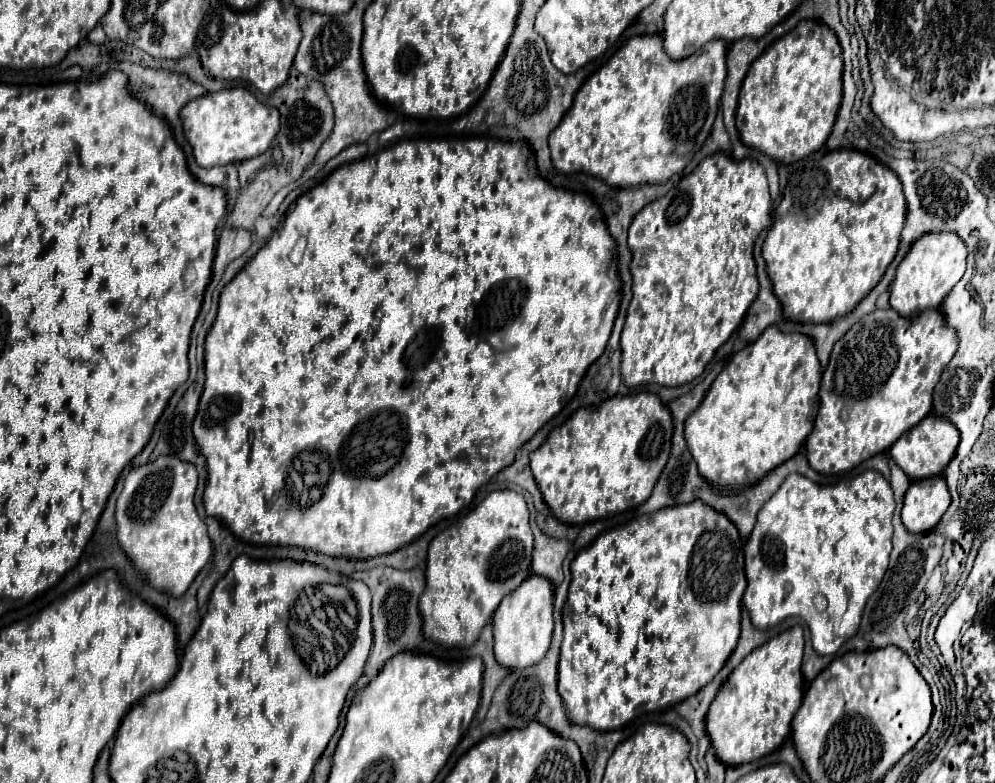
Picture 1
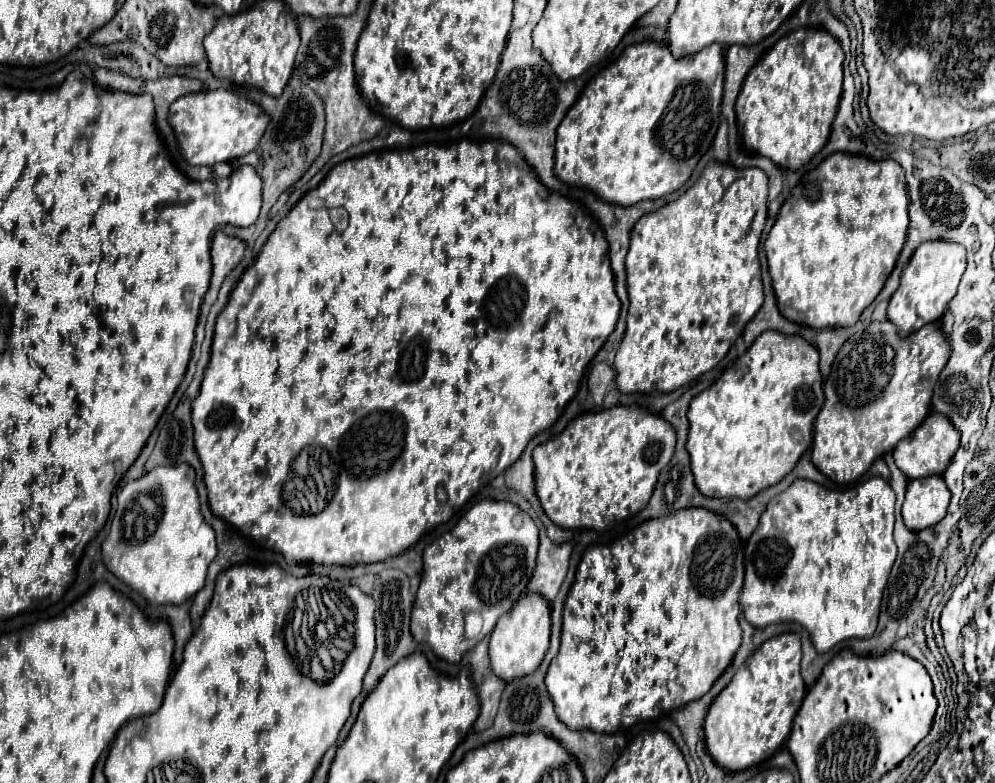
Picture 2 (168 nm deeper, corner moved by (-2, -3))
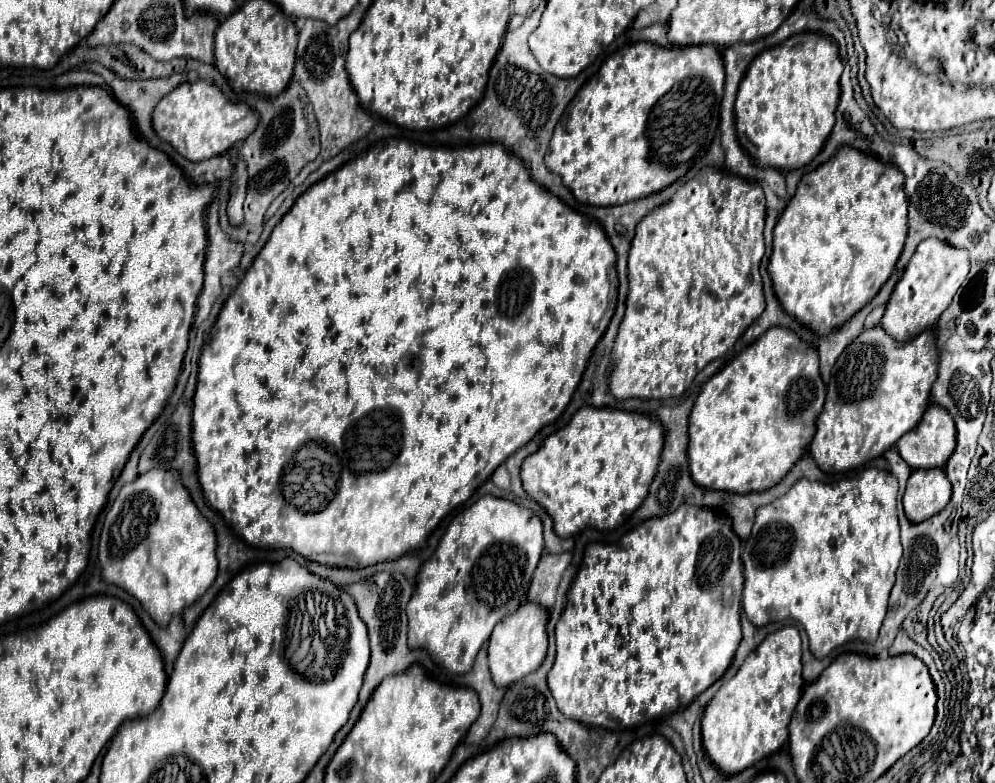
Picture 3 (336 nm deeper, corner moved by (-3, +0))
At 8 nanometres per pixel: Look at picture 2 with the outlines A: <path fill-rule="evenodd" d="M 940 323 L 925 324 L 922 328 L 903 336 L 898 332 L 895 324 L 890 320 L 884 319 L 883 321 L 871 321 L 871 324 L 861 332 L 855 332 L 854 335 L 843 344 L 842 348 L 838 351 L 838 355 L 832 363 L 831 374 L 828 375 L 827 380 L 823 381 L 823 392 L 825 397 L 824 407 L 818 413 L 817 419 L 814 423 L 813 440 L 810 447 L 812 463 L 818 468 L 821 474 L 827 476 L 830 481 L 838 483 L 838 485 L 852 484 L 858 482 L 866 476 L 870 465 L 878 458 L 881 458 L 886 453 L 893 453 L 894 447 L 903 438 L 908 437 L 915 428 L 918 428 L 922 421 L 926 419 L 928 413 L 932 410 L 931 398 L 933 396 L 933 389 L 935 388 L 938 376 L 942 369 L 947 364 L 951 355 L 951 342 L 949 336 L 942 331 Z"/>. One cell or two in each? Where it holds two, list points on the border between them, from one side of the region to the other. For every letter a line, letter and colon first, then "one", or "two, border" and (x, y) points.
A: one

